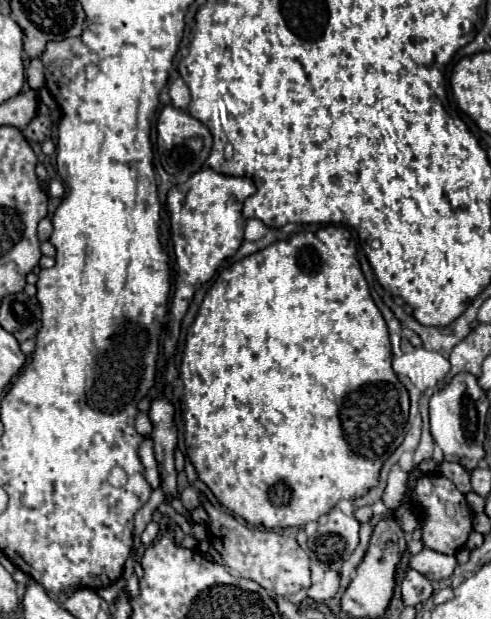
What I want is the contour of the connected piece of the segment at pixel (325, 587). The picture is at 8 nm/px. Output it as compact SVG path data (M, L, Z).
M325 572L325 578L307 590L307 598L311 598L313 602L325 602L335 596L337 586L339 586L339 572Z

